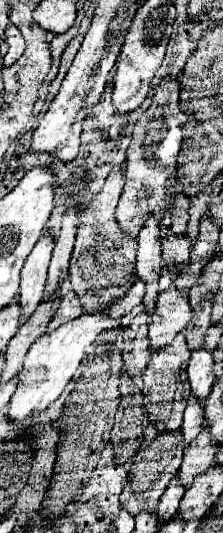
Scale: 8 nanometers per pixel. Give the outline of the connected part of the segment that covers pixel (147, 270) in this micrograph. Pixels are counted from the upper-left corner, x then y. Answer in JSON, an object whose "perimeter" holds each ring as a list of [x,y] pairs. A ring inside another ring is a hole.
{"perimeter":[[[152,216],[146,218],[140,234],[136,236],[138,252],[136,252],[136,272],[140,280],[146,284],[144,310],[148,314],[154,312],[154,302],[158,296],[158,278],[162,270],[162,248],[160,248],[160,222]]]}

